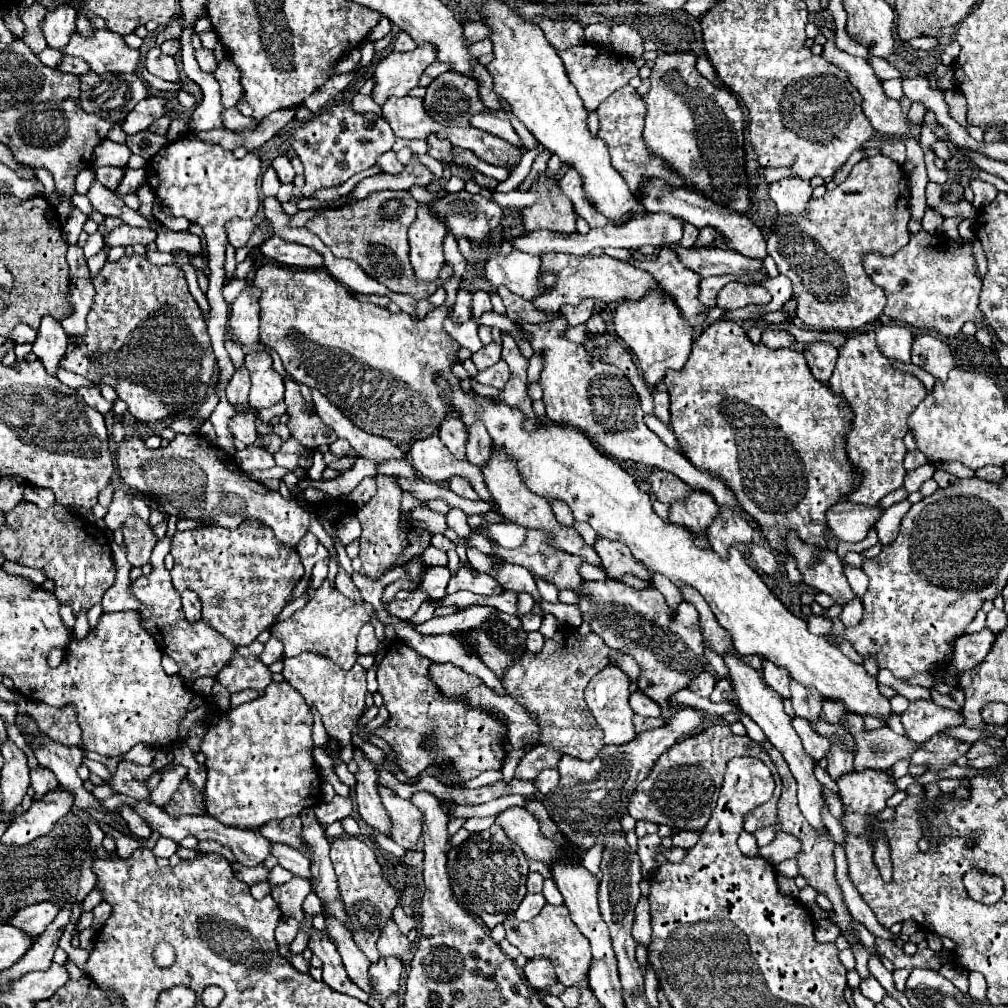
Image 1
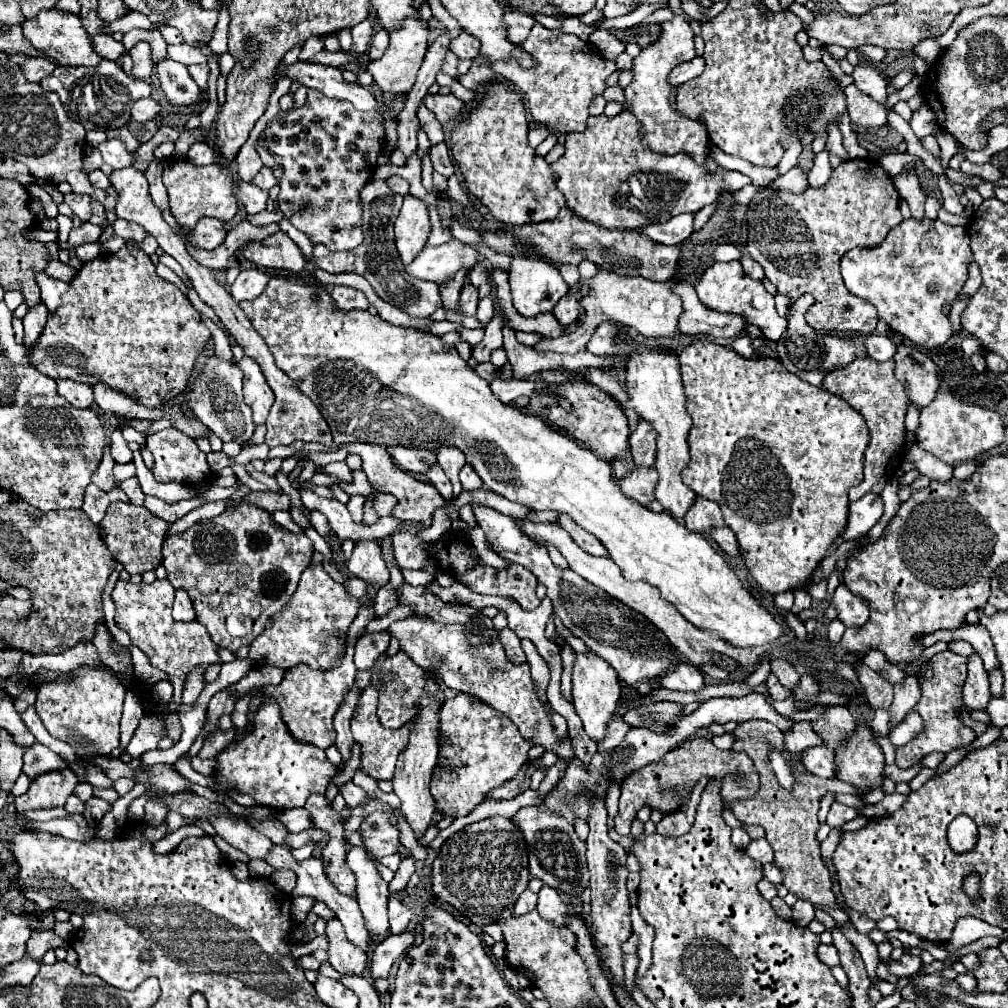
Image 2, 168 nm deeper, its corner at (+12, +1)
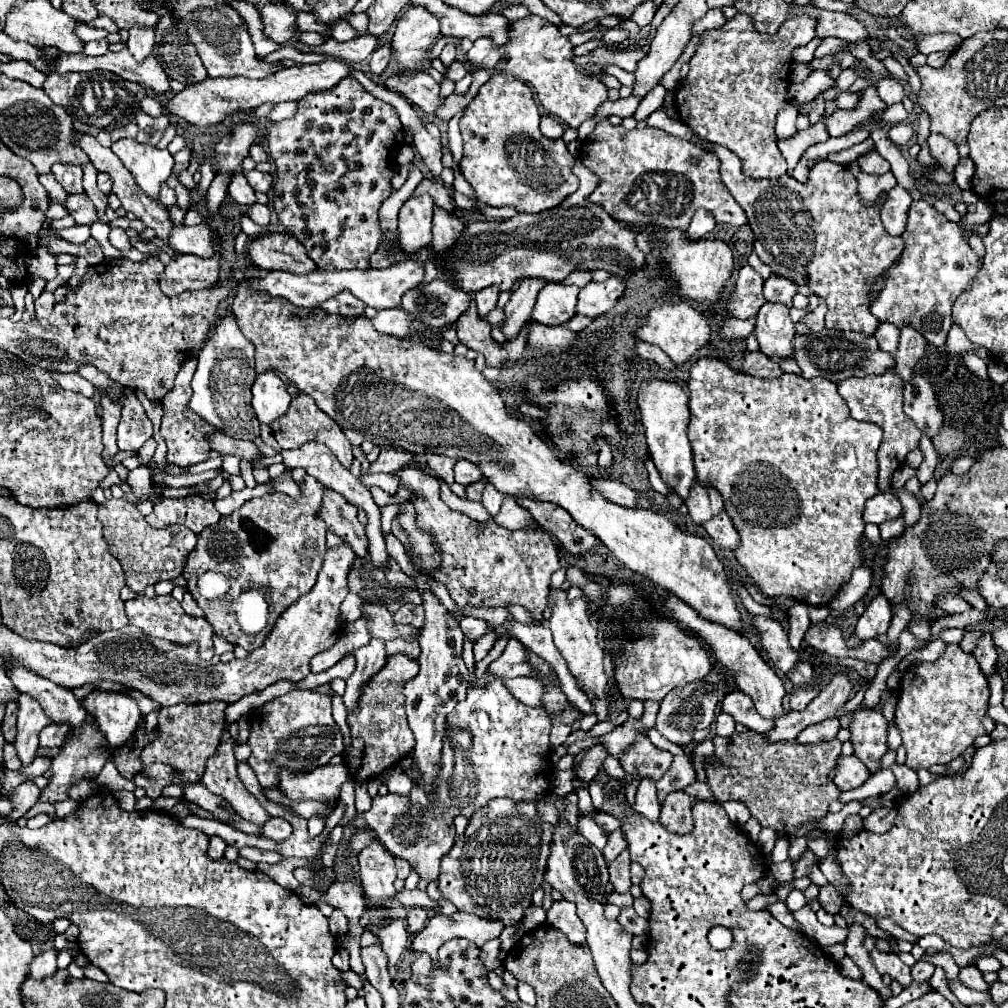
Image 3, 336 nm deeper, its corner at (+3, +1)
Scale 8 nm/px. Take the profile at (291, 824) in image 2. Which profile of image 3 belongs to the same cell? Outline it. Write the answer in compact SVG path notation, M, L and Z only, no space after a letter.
M272 817L262 825L262 837L272 841L284 841L290 833L292 833L292 825L280 817Z

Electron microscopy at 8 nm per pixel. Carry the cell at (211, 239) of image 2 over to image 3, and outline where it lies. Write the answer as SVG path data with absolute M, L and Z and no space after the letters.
M200 223L194 227L178 225L170 231L168 245L176 253L190 253L198 257L212 257L214 255L214 245L212 245L212 227L208 223Z

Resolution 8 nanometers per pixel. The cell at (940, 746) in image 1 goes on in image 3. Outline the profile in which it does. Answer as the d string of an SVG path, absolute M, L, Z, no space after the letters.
M946 645L946 651L932 663L920 661L910 665L904 671L904 677L900 681L898 691L898 705L896 705L896 727L902 735L902 745L906 747L906 765L910 769L918 767L930 767L934 763L946 765L952 759L956 759L966 747L974 743L978 735L990 735L996 723L988 717L988 679L982 673L978 661L972 653L964 653L958 645Z

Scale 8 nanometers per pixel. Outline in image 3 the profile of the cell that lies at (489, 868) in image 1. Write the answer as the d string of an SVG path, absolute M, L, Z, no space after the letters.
M490 799L486 807L474 813L464 835L442 859L438 877L442 897L454 903L458 911L494 917L504 925L518 923L532 905L534 889L542 885L552 833L554 825L540 819L534 801Z

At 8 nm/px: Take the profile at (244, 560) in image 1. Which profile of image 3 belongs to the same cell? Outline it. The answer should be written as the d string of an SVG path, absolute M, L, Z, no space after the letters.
M306 475L300 491L302 495L298 499L284 493L268 493L246 501L232 515L204 529L198 535L194 553L188 557L184 579L188 581L188 591L206 611L206 621L216 635L246 651L262 645L280 613L314 587L322 569L326 553L326 523L318 517L322 483Z

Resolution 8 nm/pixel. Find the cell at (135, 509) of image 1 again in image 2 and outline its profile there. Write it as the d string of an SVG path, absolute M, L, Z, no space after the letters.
M107 441L107 443L105 443L105 451L103 451L101 465L97 467L97 473L93 475L93 483L95 483L99 489L106 492L109 492L113 487L117 487L113 473L111 473L113 465L115 465L115 461L113 461L113 457L109 455L109 441Z

